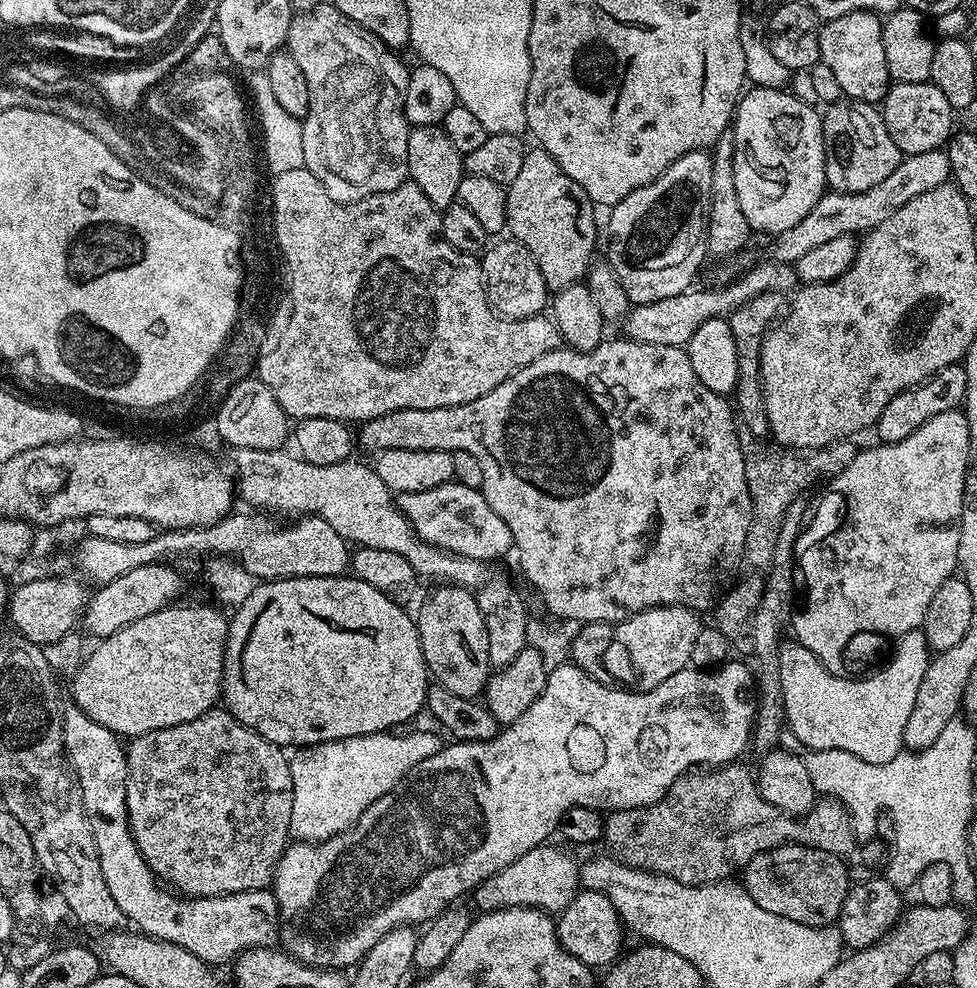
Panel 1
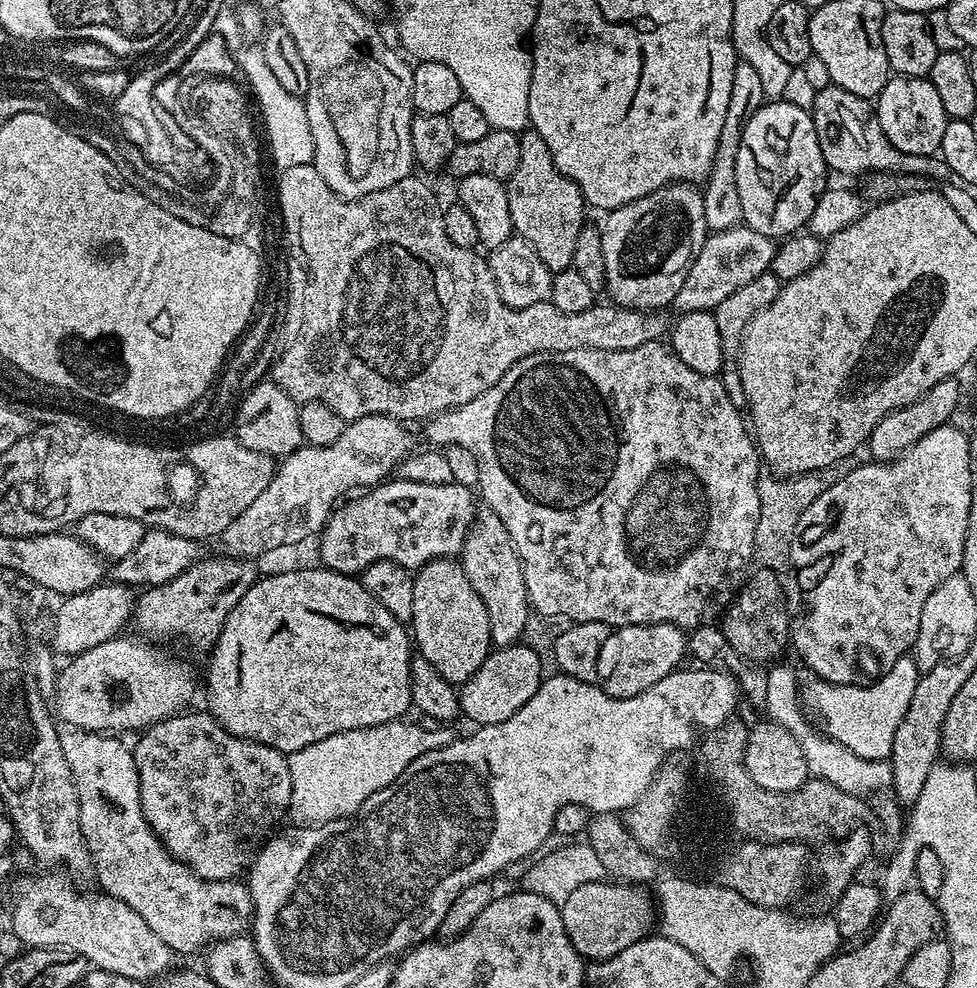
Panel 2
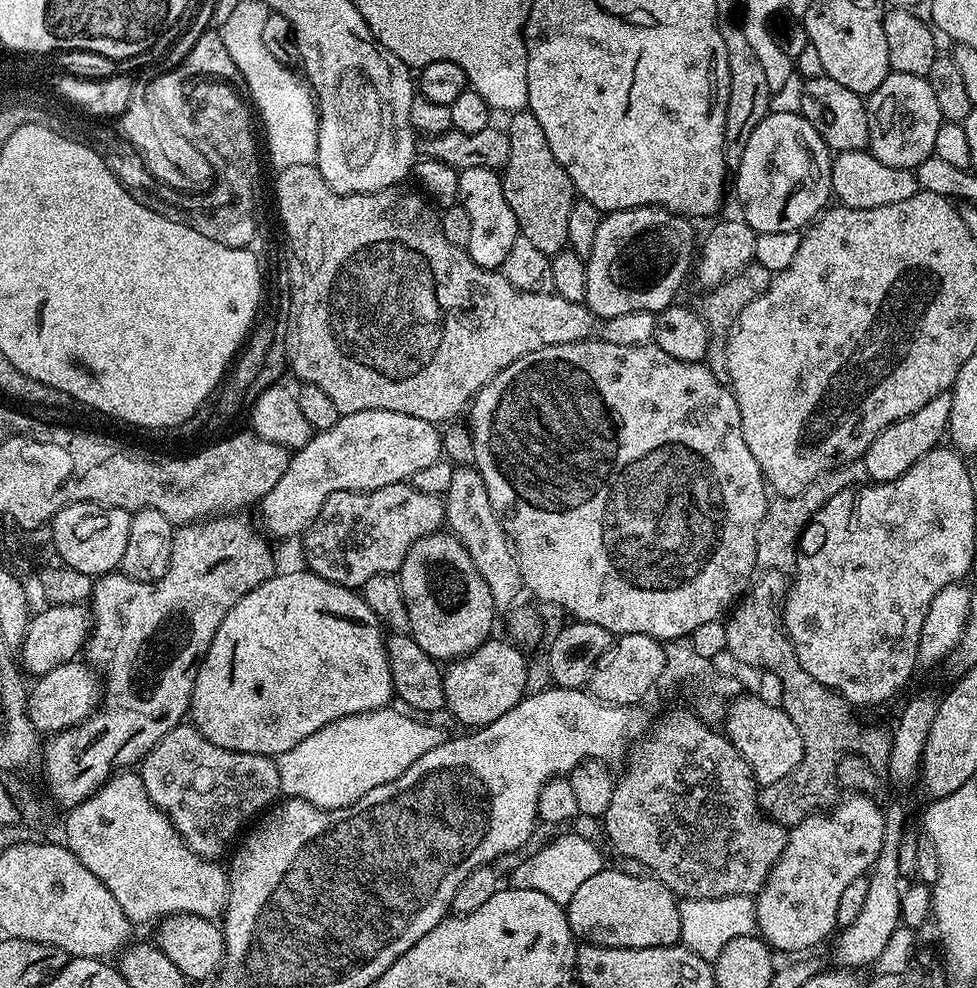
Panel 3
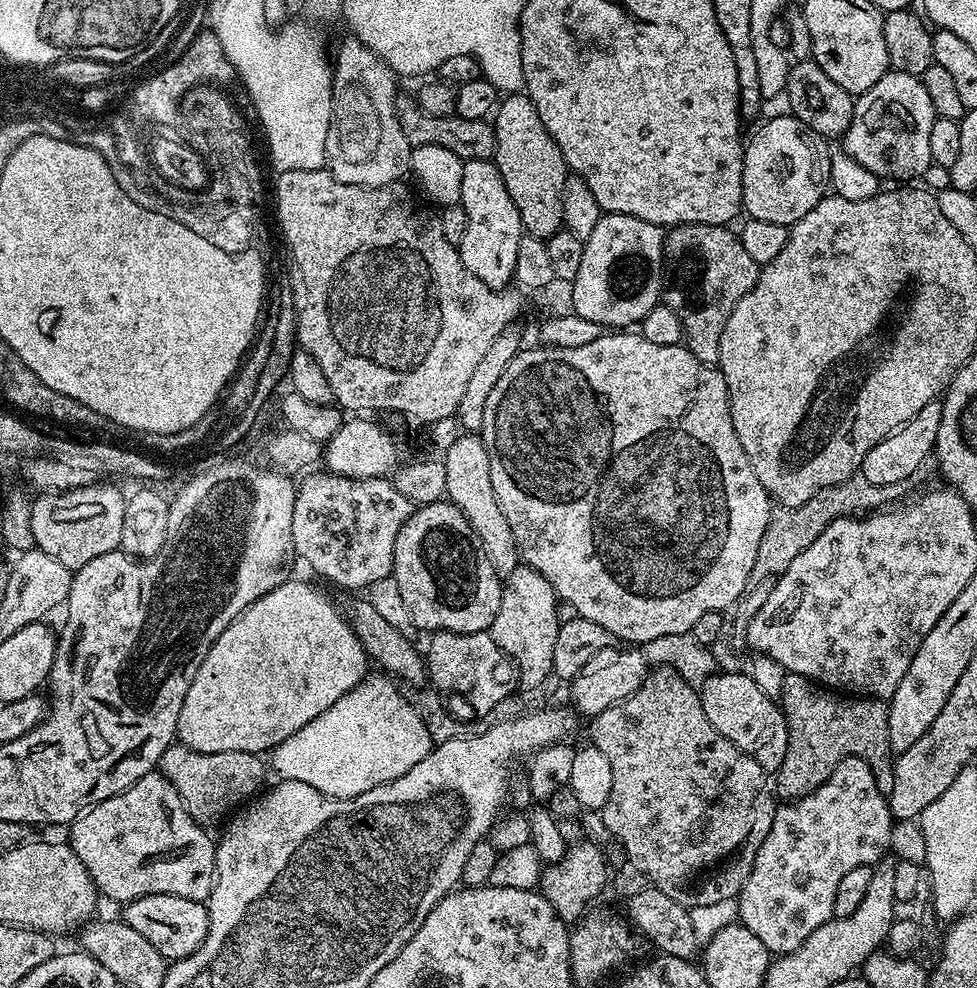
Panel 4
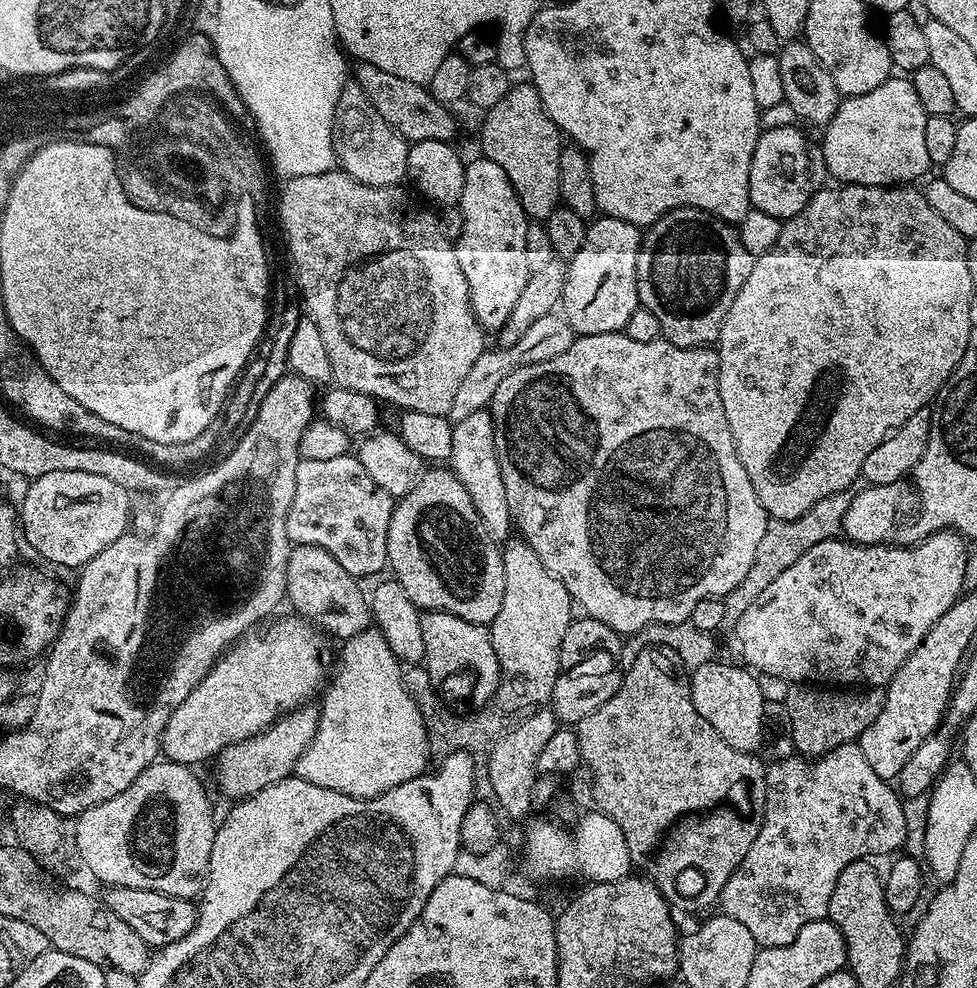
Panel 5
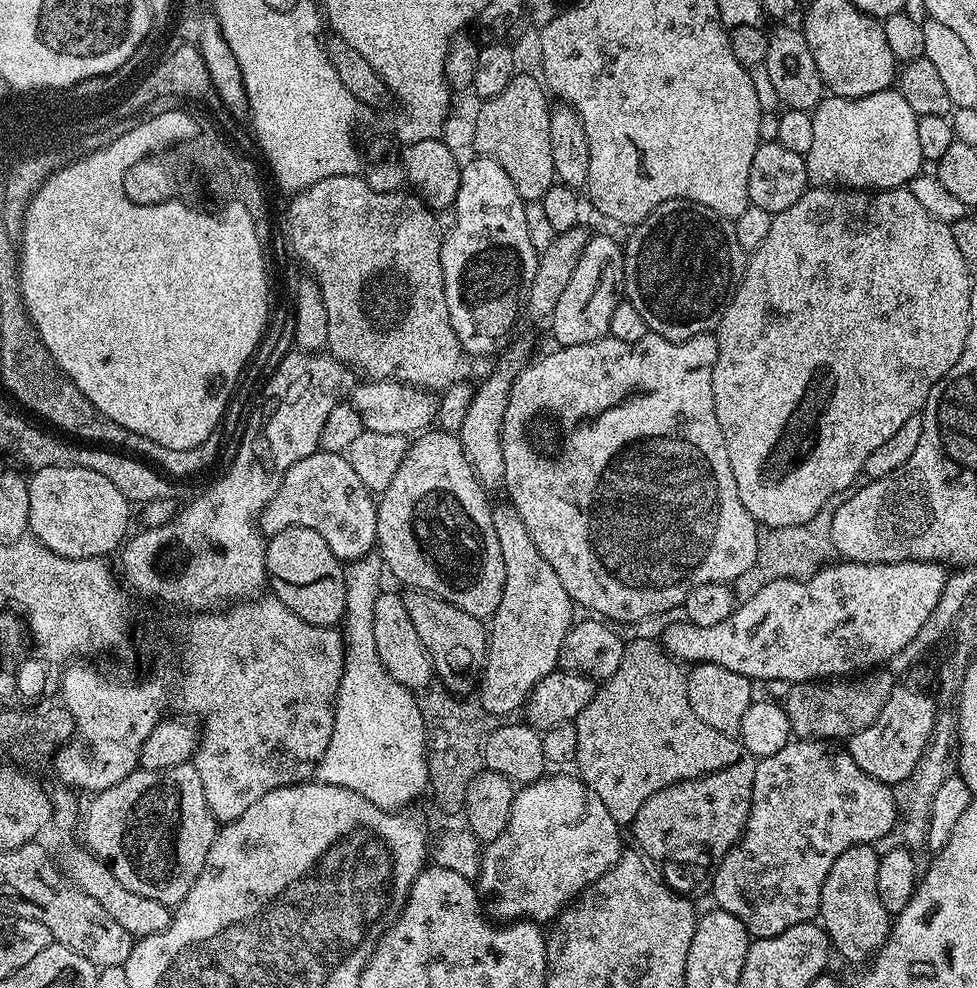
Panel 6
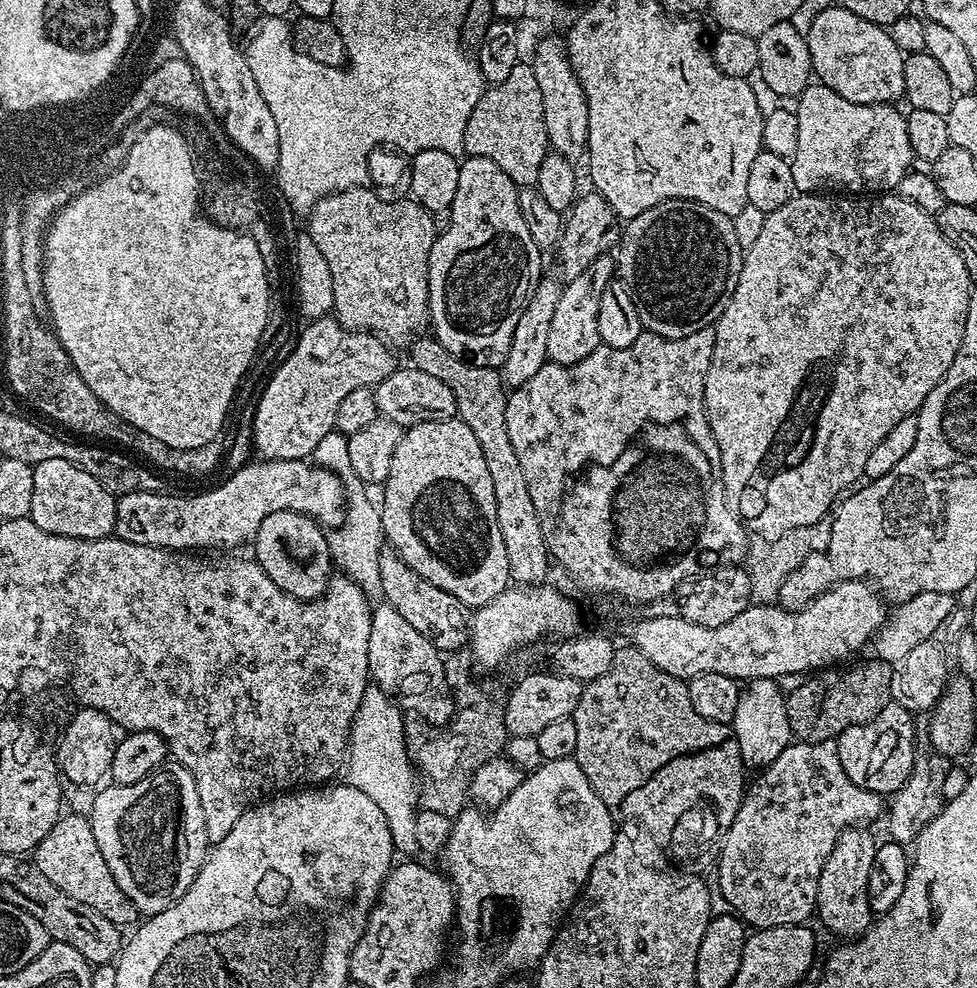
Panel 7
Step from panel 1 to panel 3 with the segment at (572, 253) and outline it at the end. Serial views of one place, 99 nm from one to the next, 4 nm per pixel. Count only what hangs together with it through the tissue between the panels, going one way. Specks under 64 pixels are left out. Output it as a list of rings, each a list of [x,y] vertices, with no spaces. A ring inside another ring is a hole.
[[[525,110],[511,113],[507,120],[510,158],[502,169],[506,202],[510,202],[510,210],[514,210],[520,235],[551,258],[568,248],[566,225],[570,222],[574,189],[566,170],[562,170],[558,158],[554,158],[554,150],[550,150],[550,142],[546,142],[546,133],[542,131],[538,118]]]

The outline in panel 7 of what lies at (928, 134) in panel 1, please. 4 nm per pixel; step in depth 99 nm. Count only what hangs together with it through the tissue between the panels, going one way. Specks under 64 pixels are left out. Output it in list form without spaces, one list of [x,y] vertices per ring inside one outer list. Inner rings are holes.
[[[819,82],[809,83],[808,87],[800,93],[794,104],[794,111],[798,120],[798,146],[797,152],[790,159],[792,173],[794,174],[794,186],[800,194],[888,194],[899,189],[902,178],[914,164],[910,137],[906,135],[905,113],[899,112],[892,104],[859,104],[858,102],[846,102],[842,94],[834,94],[825,84]]]

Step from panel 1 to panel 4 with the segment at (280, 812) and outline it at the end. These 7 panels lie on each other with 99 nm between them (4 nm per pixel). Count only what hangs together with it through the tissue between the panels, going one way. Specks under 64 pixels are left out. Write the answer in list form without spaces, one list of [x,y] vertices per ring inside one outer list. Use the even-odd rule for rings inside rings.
[[[174,742],[162,754],[158,768],[172,783],[174,790],[178,790],[188,813],[200,824],[211,826],[235,813],[265,787],[266,764],[260,760],[263,759],[254,752],[202,754],[185,744]]]

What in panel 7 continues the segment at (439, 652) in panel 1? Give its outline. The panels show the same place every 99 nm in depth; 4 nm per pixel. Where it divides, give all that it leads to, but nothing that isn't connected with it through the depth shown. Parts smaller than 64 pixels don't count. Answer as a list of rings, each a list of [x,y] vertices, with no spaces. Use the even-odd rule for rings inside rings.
[[[459,418],[450,420],[423,420],[422,423],[416,424],[413,428],[407,429],[403,438],[398,442],[398,450],[394,450],[394,462],[390,466],[390,474],[385,478],[382,485],[384,491],[384,504],[380,508],[380,521],[384,527],[385,541],[395,550],[402,562],[406,562],[406,566],[410,566],[410,570],[418,570],[418,574],[422,574],[422,578],[426,578],[426,582],[434,582],[434,586],[438,586],[438,590],[446,590],[446,594],[454,594],[454,598],[458,598],[458,602],[462,602],[465,608],[475,610],[486,606],[490,602],[494,602],[494,598],[498,598],[498,594],[502,594],[510,586],[510,562],[506,562],[506,545],[502,543],[502,530],[498,530],[498,510],[494,506],[494,482],[490,478],[490,470],[486,470],[486,458],[482,454],[482,446],[478,442],[478,438],[474,438],[474,430],[470,430],[470,426],[466,426],[466,422],[462,422]]]

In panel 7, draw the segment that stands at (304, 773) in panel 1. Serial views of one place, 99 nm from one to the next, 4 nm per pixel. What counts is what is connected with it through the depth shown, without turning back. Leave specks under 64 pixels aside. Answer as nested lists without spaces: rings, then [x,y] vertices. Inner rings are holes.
[[[333,431],[318,442],[313,450],[311,459],[317,465],[330,470],[334,475],[339,476],[340,483],[344,485],[344,499],[346,507],[344,510],[344,522],[335,529],[334,534],[328,536],[328,548],[332,551],[332,559],[335,567],[343,575],[348,576],[364,591],[369,598],[379,597],[380,575],[378,574],[378,558],[380,549],[385,547],[384,527],[380,521],[380,508],[372,505],[368,497],[369,489],[354,474],[354,466],[350,466],[350,450],[348,449],[348,437],[342,432]],[[370,686],[362,694],[362,702],[358,706],[356,716],[352,720],[352,730],[348,733],[346,747],[346,768],[348,764],[347,783],[353,784],[366,798],[372,799],[374,806],[382,810],[386,822],[390,826],[392,842],[397,853],[417,851],[416,847],[416,814],[420,803],[420,781],[418,773],[412,766],[412,759],[406,754],[404,741],[405,713],[399,704],[393,702],[380,688]]]

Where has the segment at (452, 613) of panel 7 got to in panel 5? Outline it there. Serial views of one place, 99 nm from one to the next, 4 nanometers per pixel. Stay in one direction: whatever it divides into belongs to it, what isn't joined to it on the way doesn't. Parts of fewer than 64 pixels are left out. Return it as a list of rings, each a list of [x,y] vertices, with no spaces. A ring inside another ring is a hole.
[[[421,611],[422,642],[426,645],[422,667],[430,674],[430,682],[445,701],[460,700],[464,692],[472,706],[484,706],[493,699],[502,683],[498,654],[494,654],[491,631],[485,625],[466,622],[458,614]]]

